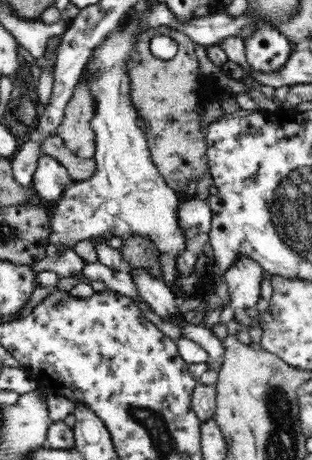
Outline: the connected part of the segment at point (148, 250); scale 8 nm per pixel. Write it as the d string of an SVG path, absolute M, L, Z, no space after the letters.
M130 236L130 239L123 242L120 250L124 263L128 264L132 271L142 269L156 279L163 278L159 252L148 239L144 239L143 236Z

